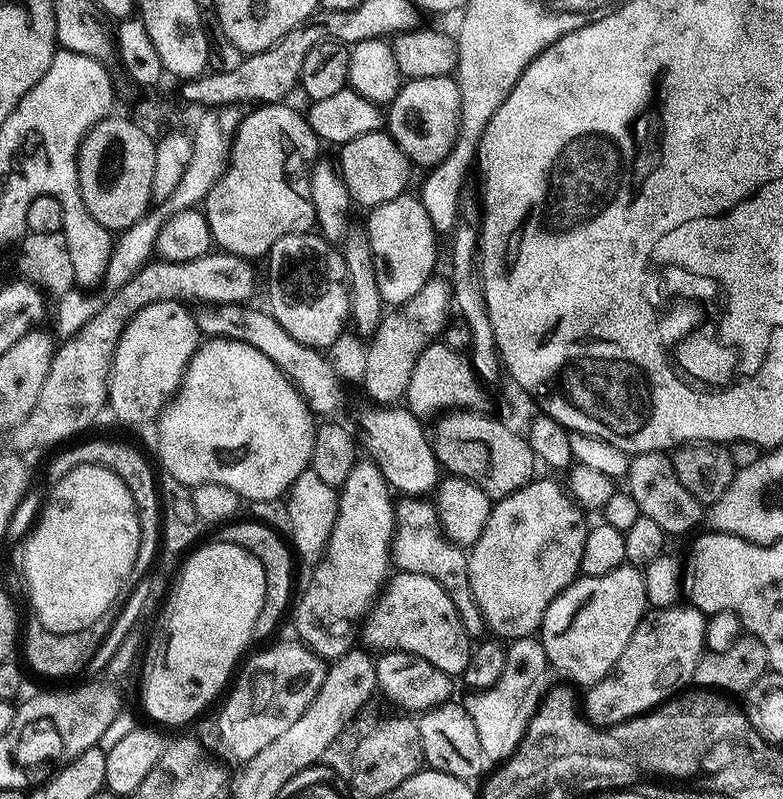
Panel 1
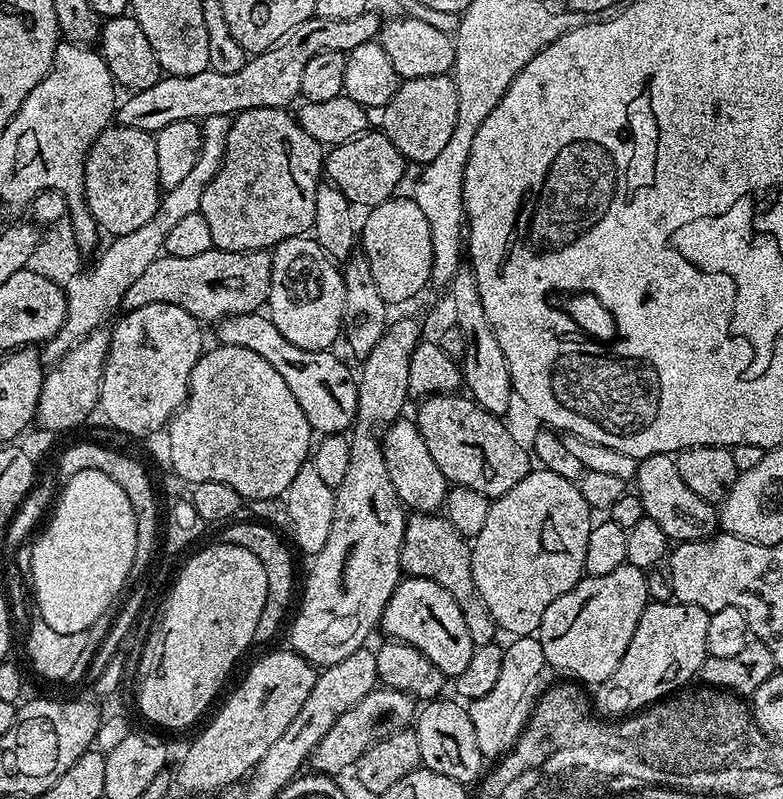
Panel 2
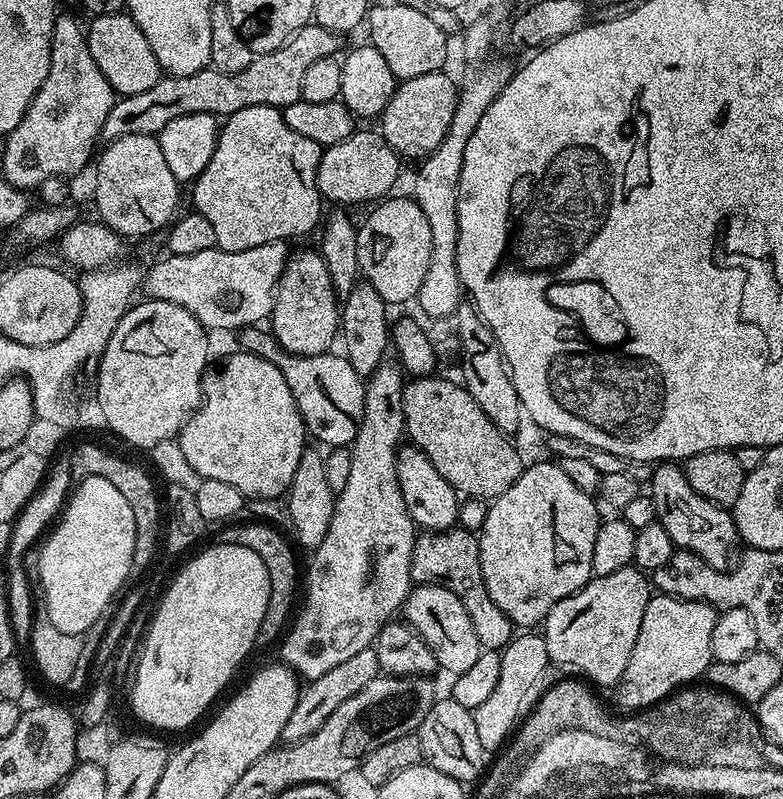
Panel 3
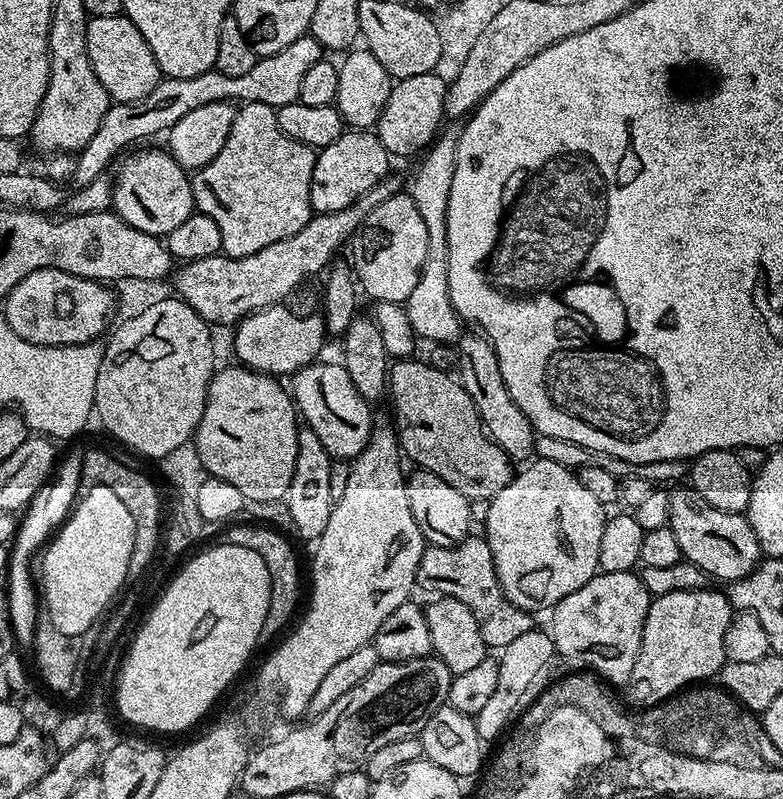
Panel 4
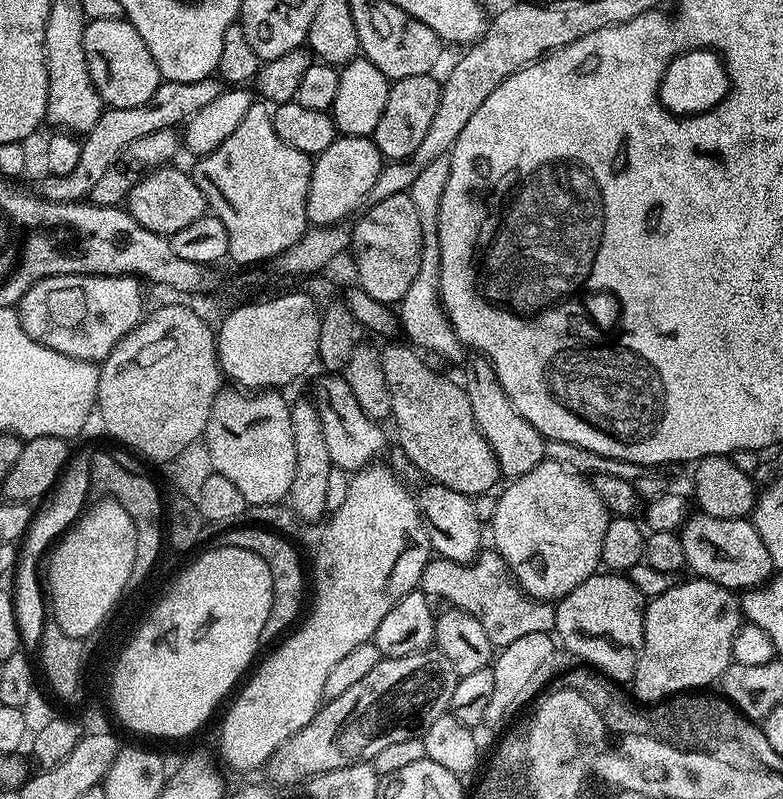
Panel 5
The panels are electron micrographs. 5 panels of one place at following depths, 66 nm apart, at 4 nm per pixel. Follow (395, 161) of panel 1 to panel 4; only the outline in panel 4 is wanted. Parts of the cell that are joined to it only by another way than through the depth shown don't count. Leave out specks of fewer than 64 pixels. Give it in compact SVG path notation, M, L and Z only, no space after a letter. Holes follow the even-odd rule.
M346 130L330 146L319 149L310 182L310 202L313 213L346 209L361 198L372 186L390 172L390 154L382 146L380 137L372 130Z

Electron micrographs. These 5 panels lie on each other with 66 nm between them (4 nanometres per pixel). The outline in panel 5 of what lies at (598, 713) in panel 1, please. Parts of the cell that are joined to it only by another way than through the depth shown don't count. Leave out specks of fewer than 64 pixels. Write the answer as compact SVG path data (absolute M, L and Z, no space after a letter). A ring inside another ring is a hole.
M691 578L692 580L684 580L673 583L670 590L666 590L666 594L661 596L651 597L647 601L644 609L644 645L640 651L640 661L636 667L636 672L633 674L630 681L632 692L638 699L644 700L645 705L651 706L657 702L663 701L665 698L671 698L677 694L687 694L693 690L704 690L708 687L707 684L715 685L720 679L725 670L728 669L729 664L733 663L732 647L734 646L735 636L739 634L742 625L742 600L733 589L726 586L718 586L718 582L710 582L709 580L701 580L699 578Z

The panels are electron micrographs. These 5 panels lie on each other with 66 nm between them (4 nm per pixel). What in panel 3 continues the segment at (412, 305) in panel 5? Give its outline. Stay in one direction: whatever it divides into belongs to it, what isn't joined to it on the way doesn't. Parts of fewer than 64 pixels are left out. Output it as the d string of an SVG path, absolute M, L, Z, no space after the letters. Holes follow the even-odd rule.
M457 99L454 118L450 122L450 130L446 130L442 146L419 161L417 167L420 169L416 172L416 185L411 195L422 214L426 214L426 222L430 222L430 266L426 266L426 278L422 278L420 292L414 300L420 303L426 315L436 320L443 316L455 317L456 309L462 303L462 285L458 274L458 182L466 142L470 142L470 134L474 134L482 114L491 104L489 100Z

